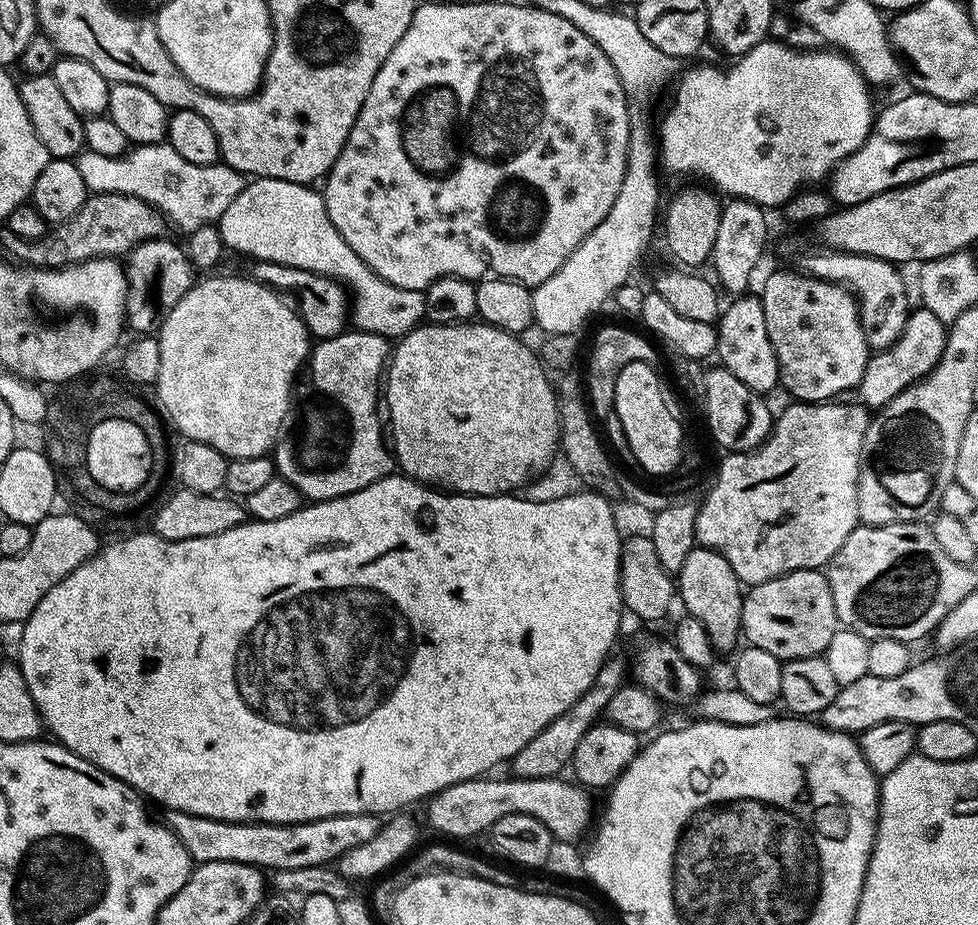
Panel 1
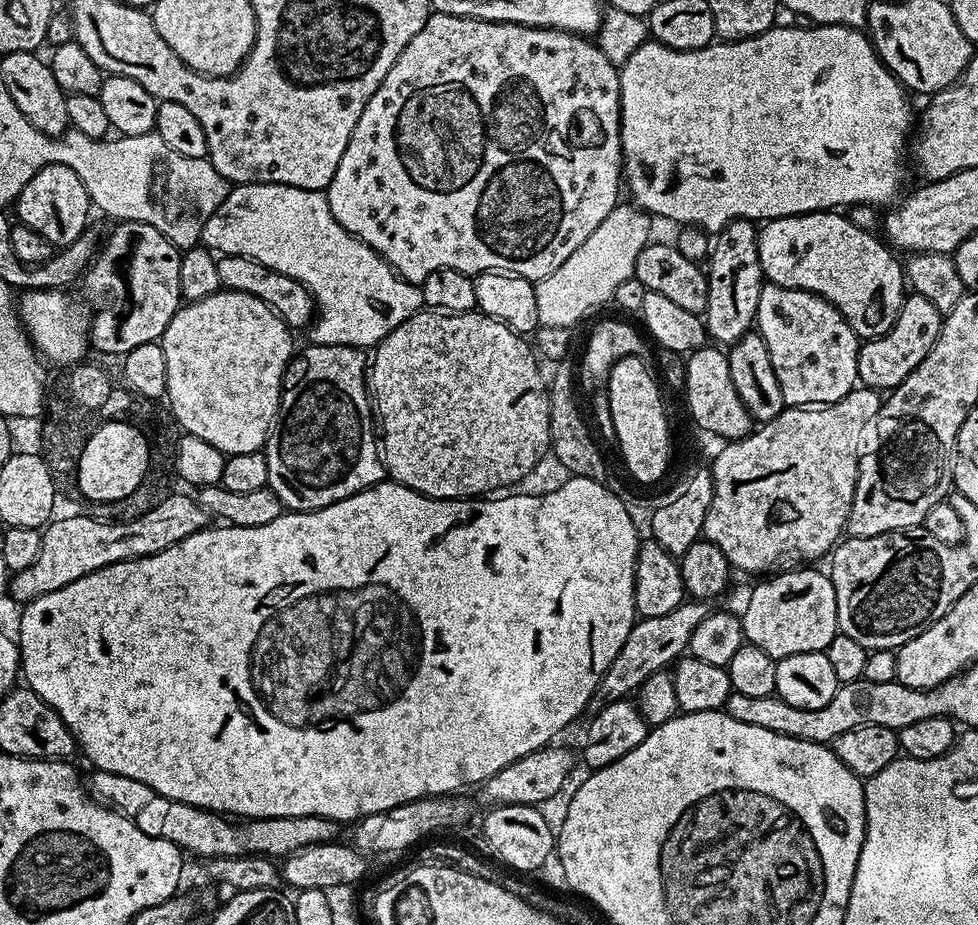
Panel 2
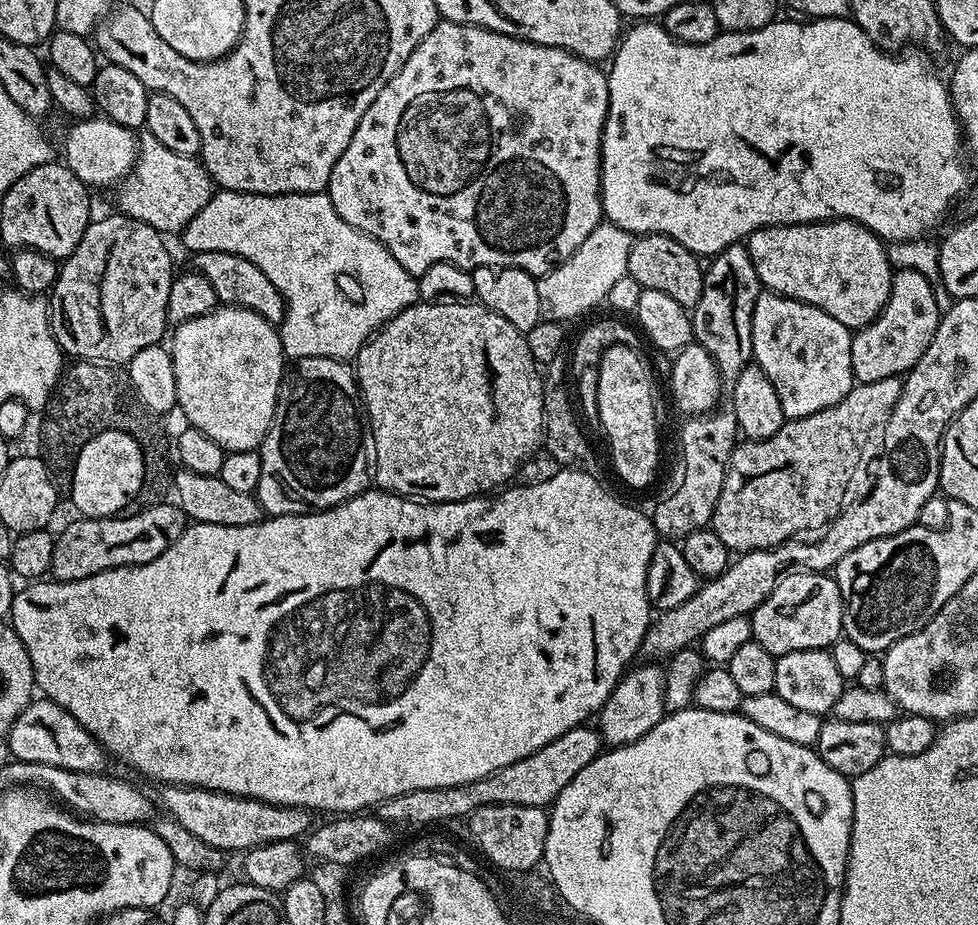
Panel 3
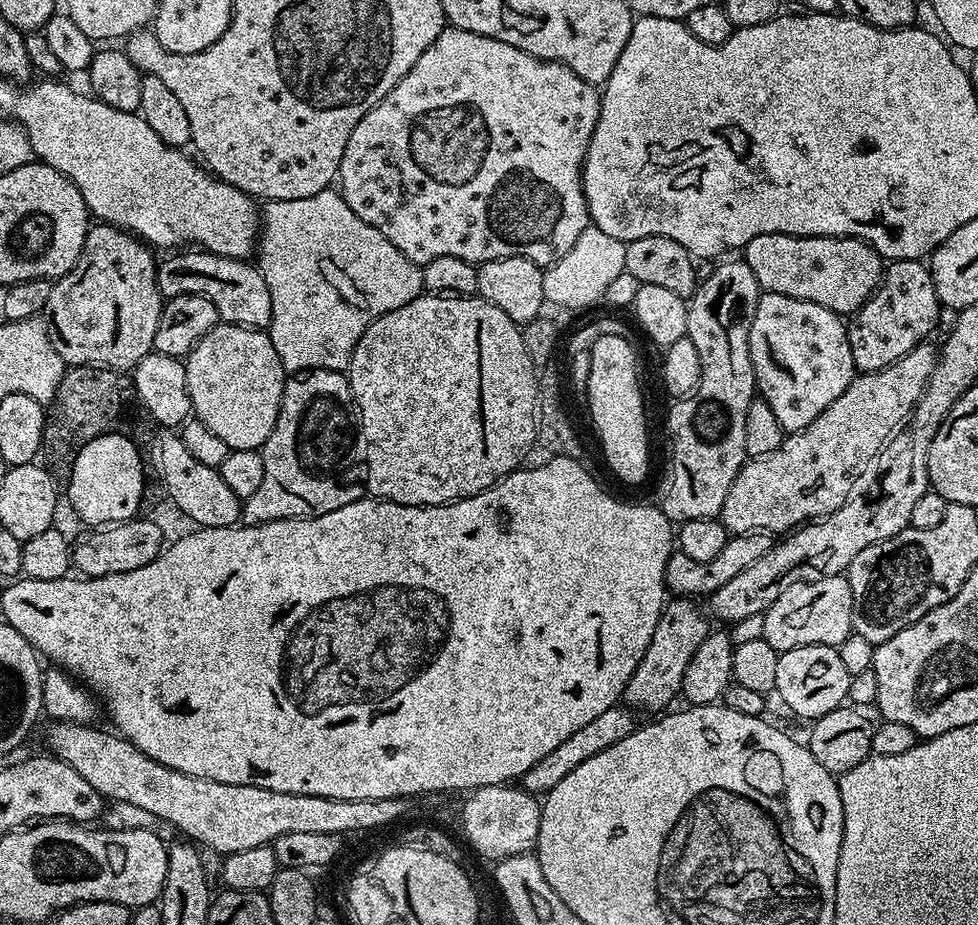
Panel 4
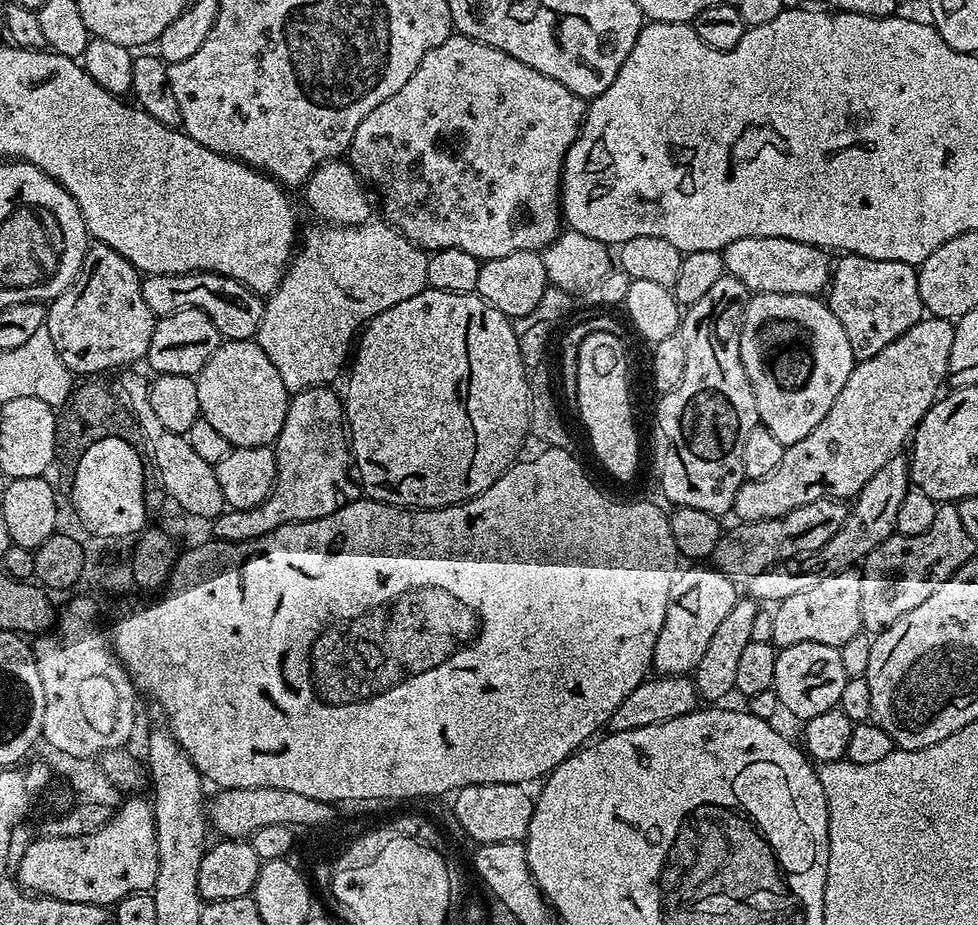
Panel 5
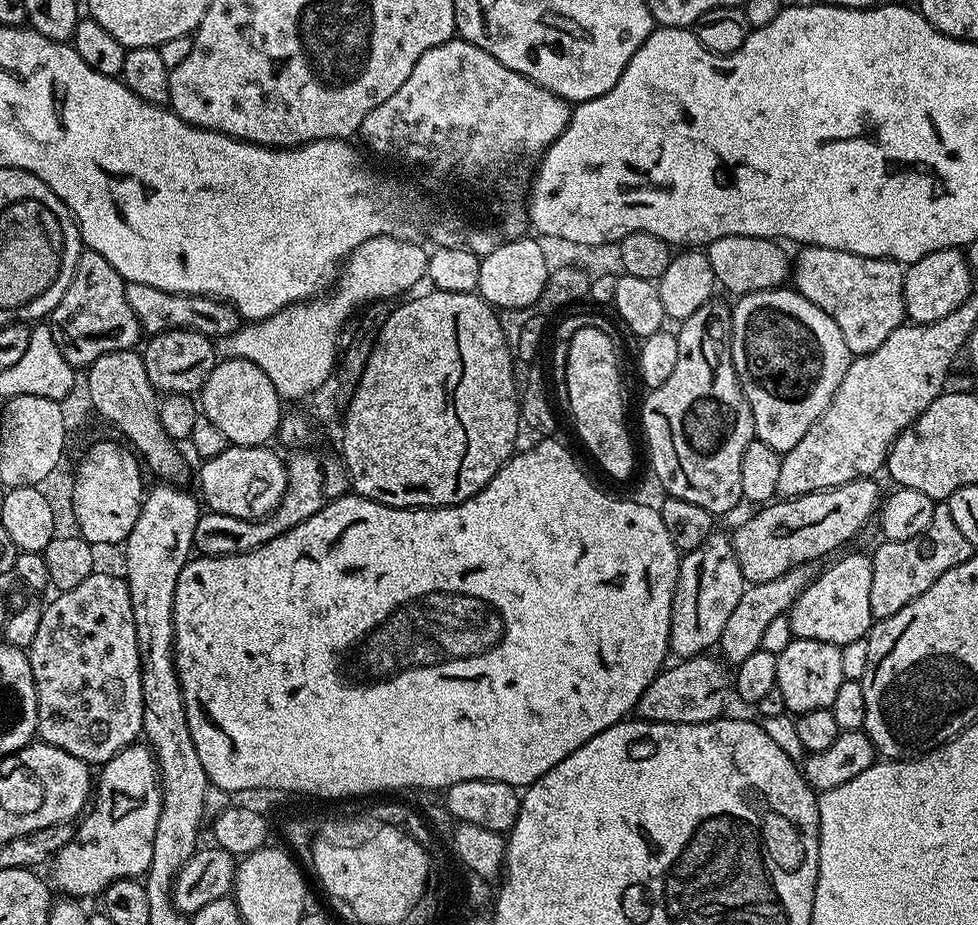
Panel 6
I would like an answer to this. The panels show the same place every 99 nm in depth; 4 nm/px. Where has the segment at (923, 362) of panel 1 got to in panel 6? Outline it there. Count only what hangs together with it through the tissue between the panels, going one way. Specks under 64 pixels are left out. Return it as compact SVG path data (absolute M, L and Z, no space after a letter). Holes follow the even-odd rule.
M804 246L799 251L790 268L794 291L834 318L834 326L842 330L842 339L853 357L878 350L905 323L904 268L899 262L833 248Z

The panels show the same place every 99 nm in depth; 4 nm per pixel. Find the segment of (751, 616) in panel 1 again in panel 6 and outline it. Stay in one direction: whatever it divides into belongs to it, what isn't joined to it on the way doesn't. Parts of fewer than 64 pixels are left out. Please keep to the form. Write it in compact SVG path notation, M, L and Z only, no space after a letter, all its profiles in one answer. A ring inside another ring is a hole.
M860 552L843 556L841 555L841 560L830 565L821 576L819 573L788 609L786 615L795 639L817 640L843 646L867 637L874 623L870 610L872 558L871 555L863 556Z

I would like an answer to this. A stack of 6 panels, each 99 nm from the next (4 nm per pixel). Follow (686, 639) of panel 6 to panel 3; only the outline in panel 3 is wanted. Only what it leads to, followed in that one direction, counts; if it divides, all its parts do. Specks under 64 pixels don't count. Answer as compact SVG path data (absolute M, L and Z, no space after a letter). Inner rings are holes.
M644 662L641 668L632 666L625 671L620 680L614 686L610 698L599 710L598 731L600 739L605 745L620 748L624 744L634 742L642 738L666 715L664 702L664 690L666 687L666 672L659 663Z

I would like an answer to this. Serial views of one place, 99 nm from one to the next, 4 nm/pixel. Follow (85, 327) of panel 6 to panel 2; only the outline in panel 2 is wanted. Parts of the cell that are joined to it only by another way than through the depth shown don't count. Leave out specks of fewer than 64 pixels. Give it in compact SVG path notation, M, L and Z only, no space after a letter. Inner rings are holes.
M125 220L115 227L83 273L82 285L92 295L91 347L119 357L134 346L157 343L170 326L170 318L182 306L178 286L182 252L149 224Z

